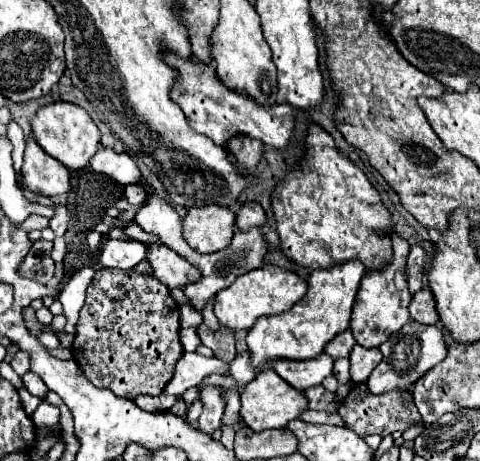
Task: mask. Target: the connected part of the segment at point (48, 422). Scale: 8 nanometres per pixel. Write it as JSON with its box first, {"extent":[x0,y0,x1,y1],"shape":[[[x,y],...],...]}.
{"extent":[32,401,59,427],"shape":[[[43,401],[32,415],[36,427],[53,427],[59,423],[59,409]]]}

